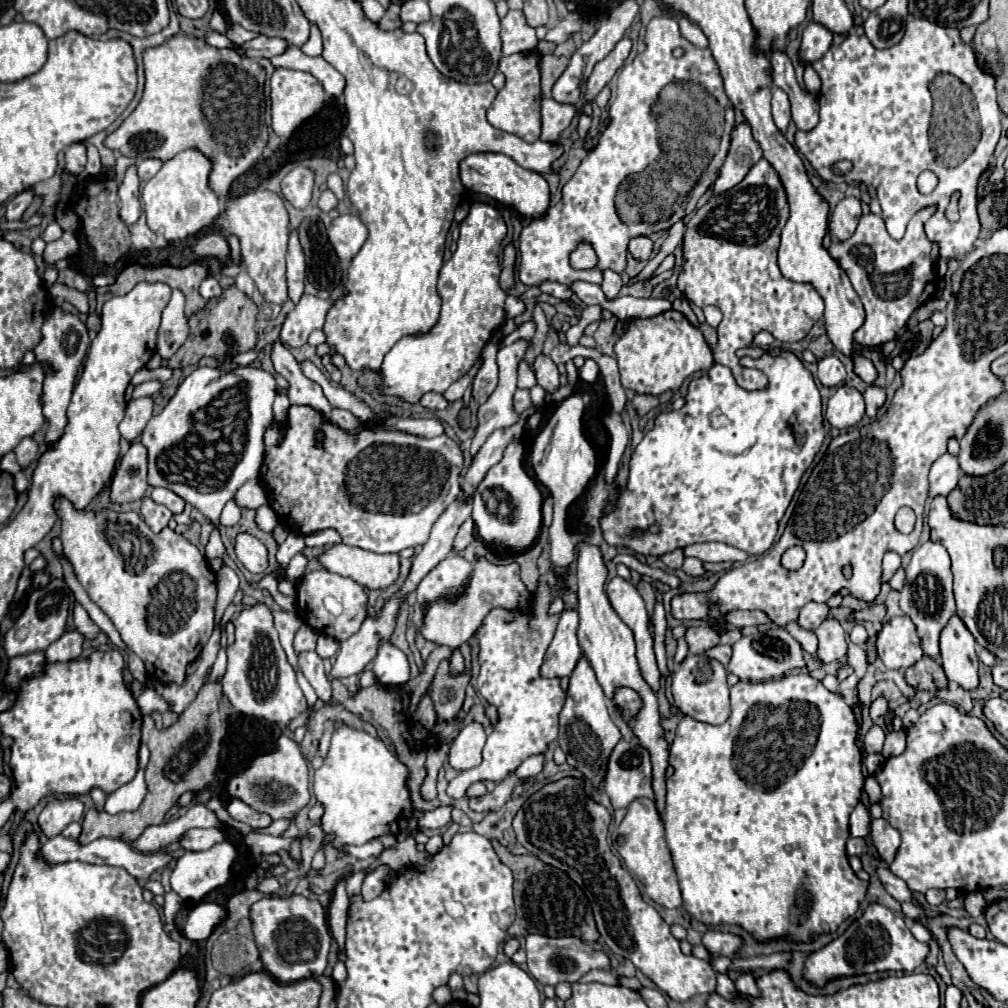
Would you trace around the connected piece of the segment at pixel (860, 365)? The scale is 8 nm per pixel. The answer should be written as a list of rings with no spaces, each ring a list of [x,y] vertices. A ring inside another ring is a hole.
[[[858,356],[854,364],[856,364],[856,374],[858,374],[864,382],[872,384],[872,382],[876,380],[876,368],[874,368],[874,364],[872,364],[870,360],[866,360],[866,358]]]

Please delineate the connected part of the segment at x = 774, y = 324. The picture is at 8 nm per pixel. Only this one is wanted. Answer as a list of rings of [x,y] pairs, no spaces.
[[[762,158],[758,164],[754,164],[750,168],[750,172],[746,174],[746,178],[740,184],[736,184],[734,188],[730,188],[728,192],[724,192],[720,196],[712,196],[700,210],[696,210],[690,216],[690,220],[686,224],[686,234],[684,234],[684,244],[682,244],[686,262],[684,262],[682,274],[678,278],[678,288],[692,304],[696,304],[696,306],[714,304],[722,310],[724,318],[722,318],[720,326],[716,328],[718,343],[712,350],[714,362],[728,366],[734,372],[738,386],[742,386],[744,390],[750,390],[750,392],[764,390],[768,386],[768,378],[764,382],[764,376],[762,376],[760,384],[758,382],[748,384],[748,380],[750,380],[748,370],[738,366],[738,358],[734,352],[738,348],[750,346],[754,336],[760,330],[770,332],[780,342],[798,342],[810,332],[810,328],[824,314],[824,300],[816,292],[816,288],[812,284],[792,282],[792,280],[784,278],[778,268],[776,252],[778,252],[778,244],[780,244],[780,232],[782,232],[788,216],[790,216],[788,198],[786,198],[786,190],[782,186],[782,182],[780,182],[780,176],[768,164],[768,160]]]

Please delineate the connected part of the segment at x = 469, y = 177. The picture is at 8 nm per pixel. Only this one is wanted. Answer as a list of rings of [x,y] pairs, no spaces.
[[[470,154],[470,156],[466,156],[460,162],[460,180],[466,190],[490,196],[496,202],[512,206],[522,216],[530,216],[530,218],[542,216],[550,202],[550,192],[548,192],[546,180],[538,172],[518,166],[506,154]]]

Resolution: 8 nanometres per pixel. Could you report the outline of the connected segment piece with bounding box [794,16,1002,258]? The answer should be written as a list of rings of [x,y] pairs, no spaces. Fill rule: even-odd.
[[[908,16],[904,38],[896,46],[878,50],[866,36],[856,36],[852,32],[844,38],[842,44],[830,46],[830,50],[820,60],[812,62],[812,68],[822,78],[822,90],[818,94],[820,122],[808,132],[796,130],[796,148],[806,156],[806,160],[824,182],[862,182],[866,186],[874,186],[878,192],[878,202],[882,206],[882,218],[886,222],[888,234],[894,240],[903,237],[909,217],[918,210],[936,206],[936,212],[924,224],[926,236],[930,242],[938,242],[940,256],[962,258],[980,232],[976,214],[976,186],[996,150],[1002,116],[996,102],[994,74],[978,64],[972,44],[962,42],[958,28],[944,28],[934,22]],[[940,72],[956,76],[958,86],[956,90],[948,92],[948,104],[944,104],[942,110],[934,110],[930,82]],[[838,160],[850,160],[854,168],[844,176],[834,176],[832,164]],[[924,170],[930,170],[938,176],[938,186],[930,196],[922,196],[916,190],[916,178]],[[952,192],[960,192],[960,220],[954,224],[944,218],[944,210],[950,202]]]

